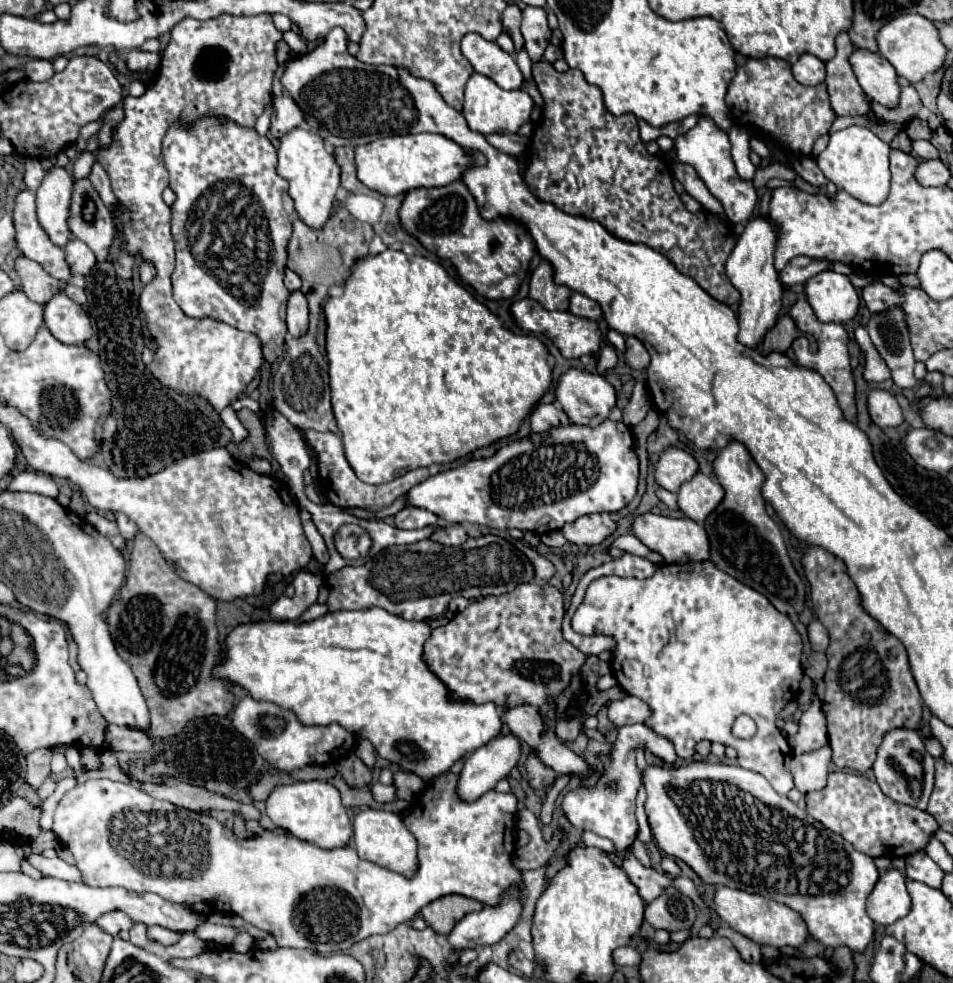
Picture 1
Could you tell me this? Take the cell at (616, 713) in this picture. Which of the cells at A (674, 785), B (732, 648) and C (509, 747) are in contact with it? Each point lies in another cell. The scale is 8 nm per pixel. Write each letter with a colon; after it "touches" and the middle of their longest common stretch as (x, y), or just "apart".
A: apart
B: touches (644, 702)
C: apart

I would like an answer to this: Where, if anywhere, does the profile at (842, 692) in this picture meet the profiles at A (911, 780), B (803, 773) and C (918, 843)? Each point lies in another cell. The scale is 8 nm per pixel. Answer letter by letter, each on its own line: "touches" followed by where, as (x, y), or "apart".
A: touches (882, 739)
B: touches (831, 754)
C: touches (852, 771)

